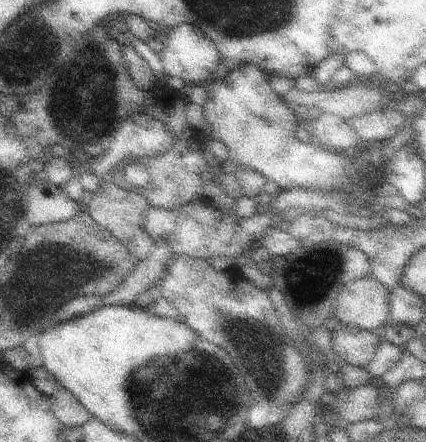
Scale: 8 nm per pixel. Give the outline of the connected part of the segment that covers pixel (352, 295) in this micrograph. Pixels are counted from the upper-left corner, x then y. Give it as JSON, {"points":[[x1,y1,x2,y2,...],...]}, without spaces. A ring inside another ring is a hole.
{"points":[[369,274,365,278,357,278,357,280,349,282,347,286,343,286,343,290,339,292,339,298,335,302,333,318,337,318,341,322,341,326,357,326,363,330,383,334,383,330,391,318,391,304,389,302,391,302,391,290]]}

